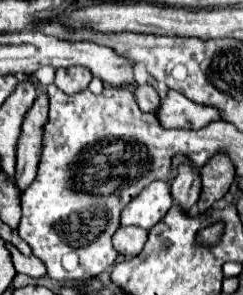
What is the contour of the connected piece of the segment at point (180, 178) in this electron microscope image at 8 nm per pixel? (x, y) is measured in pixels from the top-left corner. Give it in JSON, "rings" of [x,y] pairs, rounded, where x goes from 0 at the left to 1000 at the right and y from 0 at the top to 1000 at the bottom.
{"rings":[[[794,556],[737,563],[737,590],[704,617],[704,671],[770,719],[819,671],[827,603],[819,576]]]}

